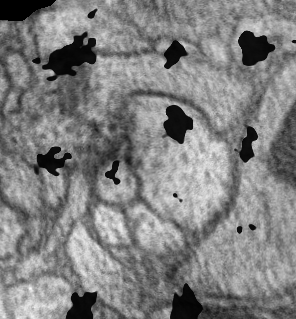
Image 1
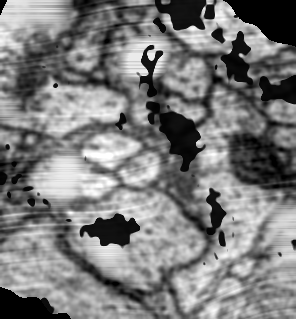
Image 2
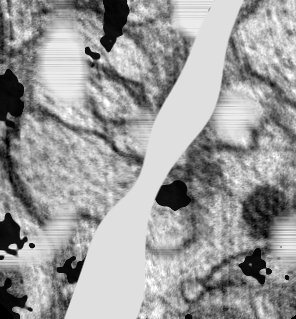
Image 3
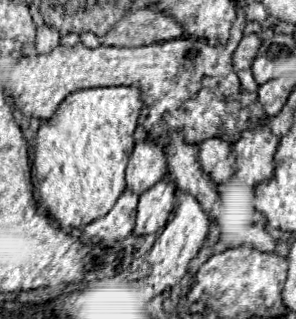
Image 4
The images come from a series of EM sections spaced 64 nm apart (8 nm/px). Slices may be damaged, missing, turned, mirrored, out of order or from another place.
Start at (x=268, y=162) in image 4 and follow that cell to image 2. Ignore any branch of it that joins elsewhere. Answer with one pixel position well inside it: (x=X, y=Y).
(x=191, y=78)

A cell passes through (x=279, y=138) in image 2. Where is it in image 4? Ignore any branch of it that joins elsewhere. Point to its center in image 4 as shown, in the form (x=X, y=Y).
(x=249, y=44)

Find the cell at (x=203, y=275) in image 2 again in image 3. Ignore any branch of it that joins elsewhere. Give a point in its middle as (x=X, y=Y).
(x=243, y=201)

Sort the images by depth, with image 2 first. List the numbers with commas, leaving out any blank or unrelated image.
2, 3, 1, 4

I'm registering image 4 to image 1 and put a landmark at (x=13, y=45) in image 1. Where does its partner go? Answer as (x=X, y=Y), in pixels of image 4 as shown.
(x=250, y=29)

